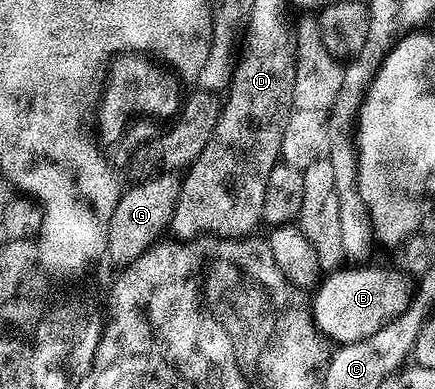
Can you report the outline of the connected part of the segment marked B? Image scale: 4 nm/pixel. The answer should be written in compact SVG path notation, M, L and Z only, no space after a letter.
M346 268L327 272L313 290L314 297L312 293L314 323L323 337L338 345L351 345L380 331L409 307L412 293L412 283L398 269Z

